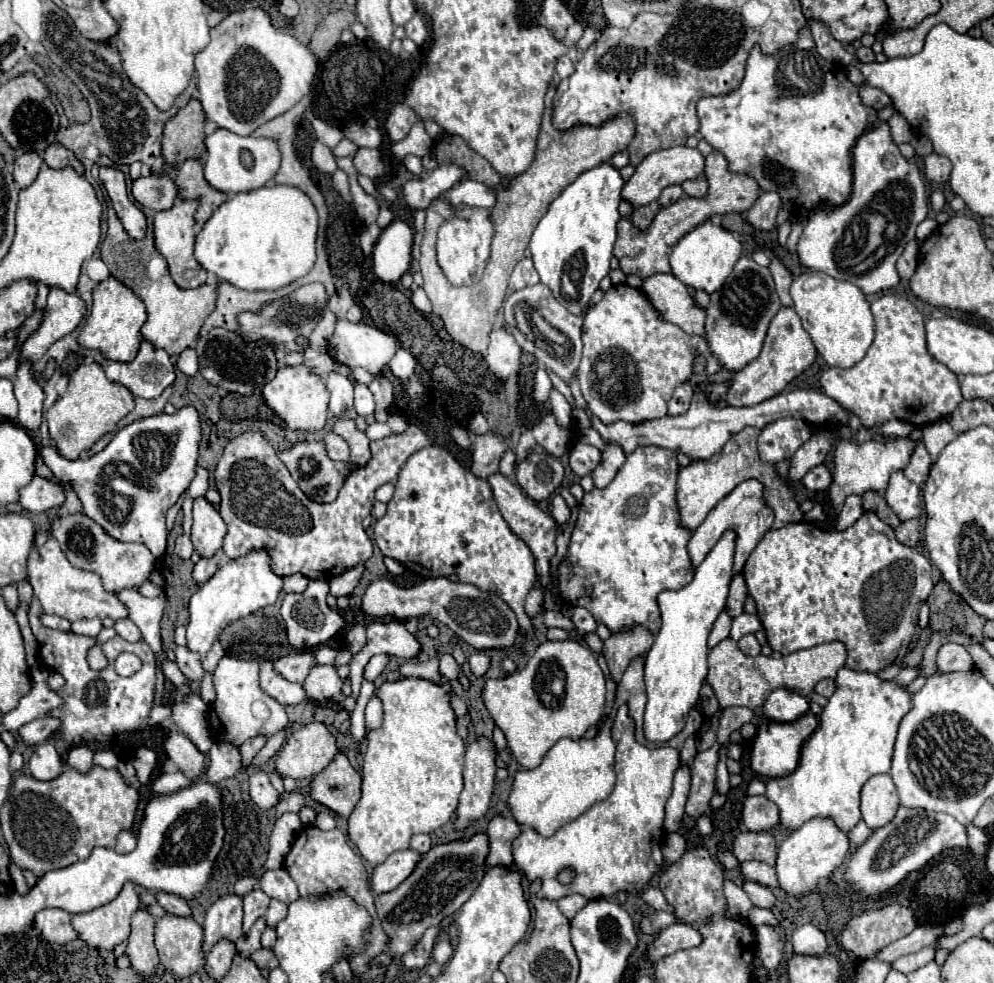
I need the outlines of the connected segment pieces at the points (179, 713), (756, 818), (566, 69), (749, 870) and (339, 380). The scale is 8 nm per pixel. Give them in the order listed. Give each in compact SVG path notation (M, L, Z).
M189 680L189 690L191 690L189 694L175 700L171 718L183 730L183 734L195 744L195 748L207 756L213 744L209 732L209 718L207 718L209 706L201 700L197 682Z
M747 796L743 804L743 824L751 832L765 832L779 824L779 810L765 796Z
M561 56L561 58L557 60L557 68L555 68L555 72L557 72L559 78L569 78L569 76L575 72L575 66L573 66L571 58L569 58L569 56Z
M743 862L741 872L743 872L745 880L753 880L753 882L759 882L769 888L775 888L779 884L775 870L765 862Z
M333 372L331 376L325 378L325 386L331 394L331 400L329 400L331 416L333 418L343 416L353 406L353 384L349 382L347 376Z

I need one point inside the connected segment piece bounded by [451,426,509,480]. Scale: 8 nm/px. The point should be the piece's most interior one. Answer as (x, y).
(487, 449)

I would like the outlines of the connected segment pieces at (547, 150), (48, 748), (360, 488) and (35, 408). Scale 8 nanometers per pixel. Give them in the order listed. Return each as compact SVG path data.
M551 86L547 96L545 96L545 116L543 116L543 126L539 132L539 142L537 142L537 154L531 164L531 168L523 174L511 180L509 188L501 186L499 174L487 164L483 156L479 156L475 150L469 148L469 144L459 138L459 136L443 136L437 140L433 152L439 160L439 164L461 164L469 170L469 178L483 182L491 188L497 190L497 204L491 208L491 220L495 220L495 238L491 242L491 260L487 262L485 274L481 284L473 284L467 288L455 288L447 284L447 278L443 272L439 272L439 264L435 260L435 232L443 220L447 220L447 212L451 212L451 204L445 200L437 200L427 208L427 218L425 218L425 232L423 232L423 242L421 242L421 274L423 274L423 290L427 292L433 312L443 320L449 336L469 348L471 352L477 352L481 356L487 354L489 346L489 332L493 330L495 324L495 314L499 312L505 296L507 296L507 278L513 272L515 264L523 260L523 252L529 244L529 238L537 226L537 222L545 216L549 204L567 188L571 182L577 180L579 174L609 162L613 154L623 152L629 142L635 136L635 124L627 114L621 114L601 128L591 128L591 126L577 126L567 132L559 132L551 124L551 104L553 104L555 88Z
M51 742L39 744L28 765L37 780L53 780L63 772L63 762Z
M409 424L409 428L403 434L395 434L371 442L371 452L373 452L371 462L365 468L351 470L351 476L347 478L347 484L343 484L343 488L339 490L337 500L331 504L315 504L299 490L287 468L281 464L273 446L259 432L245 432L243 436L229 440L215 468L215 488L221 494L219 514L227 524L227 536L223 542L225 554L235 560L253 550L267 550L271 558L271 572L283 578L293 574L303 574L307 578L331 580L357 564L365 564L373 554L373 542L363 530L361 522L365 516L371 514L375 502L375 490L387 482L395 482L399 468L409 460L409 456L431 444L433 440L415 424Z
M21 364L15 374L15 398L19 402L19 424L31 432L41 426L41 406L43 406L43 390L33 380L31 364Z

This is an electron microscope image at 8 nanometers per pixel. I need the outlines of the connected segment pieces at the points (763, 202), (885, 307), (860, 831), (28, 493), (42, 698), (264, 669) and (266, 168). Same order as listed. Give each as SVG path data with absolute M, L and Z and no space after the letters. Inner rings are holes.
M763 192L747 212L747 222L757 230L773 230L775 216L781 208L781 198L777 192Z
M879 296L871 300L871 312L875 316L875 340L867 350L865 358L857 362L853 368L829 368L821 374L821 388L827 396L839 402L843 408L851 410L863 426L873 428L889 420L903 420L917 428L925 424L933 424L941 418L947 418L963 400L959 378L939 364L929 352L925 342L925 324L919 310L901 296Z
M859 822L853 830L847 832L847 838L849 838L849 844L851 844L851 850L855 850L859 844L863 844L863 840L867 840L867 836L871 836L871 828L867 828L867 824Z
M33 476L33 480L19 490L19 504L33 514L63 506L63 502L63 484L53 484L41 476Z
M35 664L31 668L31 676L35 680L33 690L23 696L23 700L19 700L19 706L11 712L7 712L1 720L1 730L9 730L9 732L17 732L23 724L49 714L53 708L59 708L59 704L63 704L63 700L59 700L59 696L55 696L53 690L47 688L47 676L49 672L43 668L43 664Z
M267 660L261 664L261 688L279 700L281 704L299 704L305 700L303 686L299 682L285 680L273 666L273 660Z
M215 130L205 138L207 146L207 160L205 160L205 180L209 186L213 186L219 192L225 194L237 194L237 192L251 192L261 186L265 186L275 172L279 170L279 150L275 140L269 138L253 138L253 136L235 136L233 132L227 130ZM243 152L251 154L251 168L245 168L241 154Z

